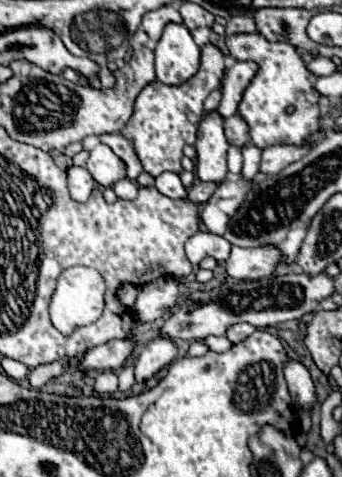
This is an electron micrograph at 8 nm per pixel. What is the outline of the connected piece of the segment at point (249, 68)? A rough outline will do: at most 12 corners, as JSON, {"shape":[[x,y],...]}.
{"shape":[[237,61],[223,77],[223,99],[217,111],[223,117],[237,113],[243,91],[259,67]]}

